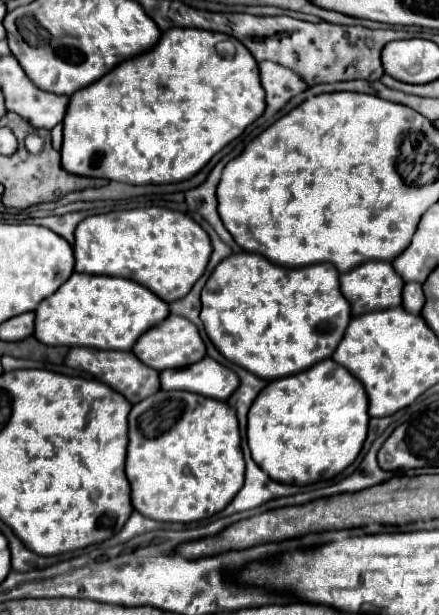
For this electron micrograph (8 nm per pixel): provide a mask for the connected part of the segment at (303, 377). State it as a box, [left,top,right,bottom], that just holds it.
[248,360,368,486]

